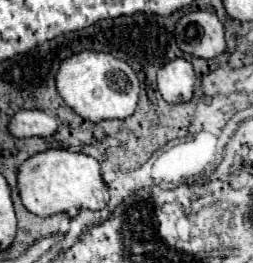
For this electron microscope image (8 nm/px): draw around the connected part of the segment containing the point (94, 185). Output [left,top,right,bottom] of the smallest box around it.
[18,150,110,216]

